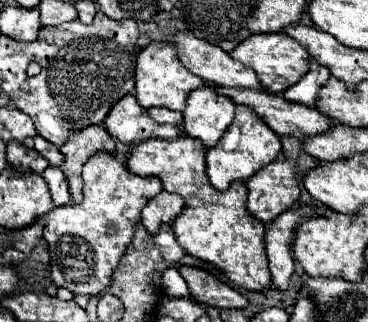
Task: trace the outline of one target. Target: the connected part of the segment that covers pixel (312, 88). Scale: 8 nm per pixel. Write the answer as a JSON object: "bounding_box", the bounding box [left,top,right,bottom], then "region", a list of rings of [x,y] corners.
{"bounding_box":[283,59,331,107],"region":[[[311,59],[309,73],[299,83],[295,83],[293,87],[289,87],[283,97],[287,101],[293,101],[293,103],[301,103],[301,105],[307,105],[307,107],[315,107],[317,93],[319,93],[319,89],[323,87],[323,83],[329,77],[331,77],[331,73],[327,71],[327,67],[323,67],[321,63],[315,63],[315,59]]]}

